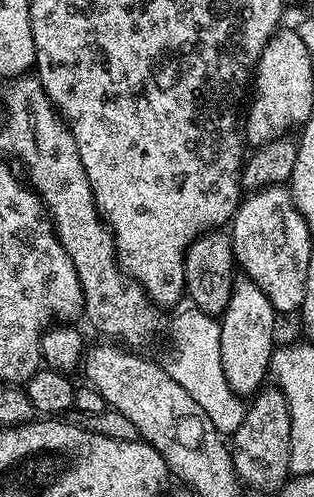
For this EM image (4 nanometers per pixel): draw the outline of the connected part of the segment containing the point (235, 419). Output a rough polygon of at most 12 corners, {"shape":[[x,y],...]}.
{"shape":[[187,308],[167,372],[233,435],[247,403],[220,364],[220,322]]}

